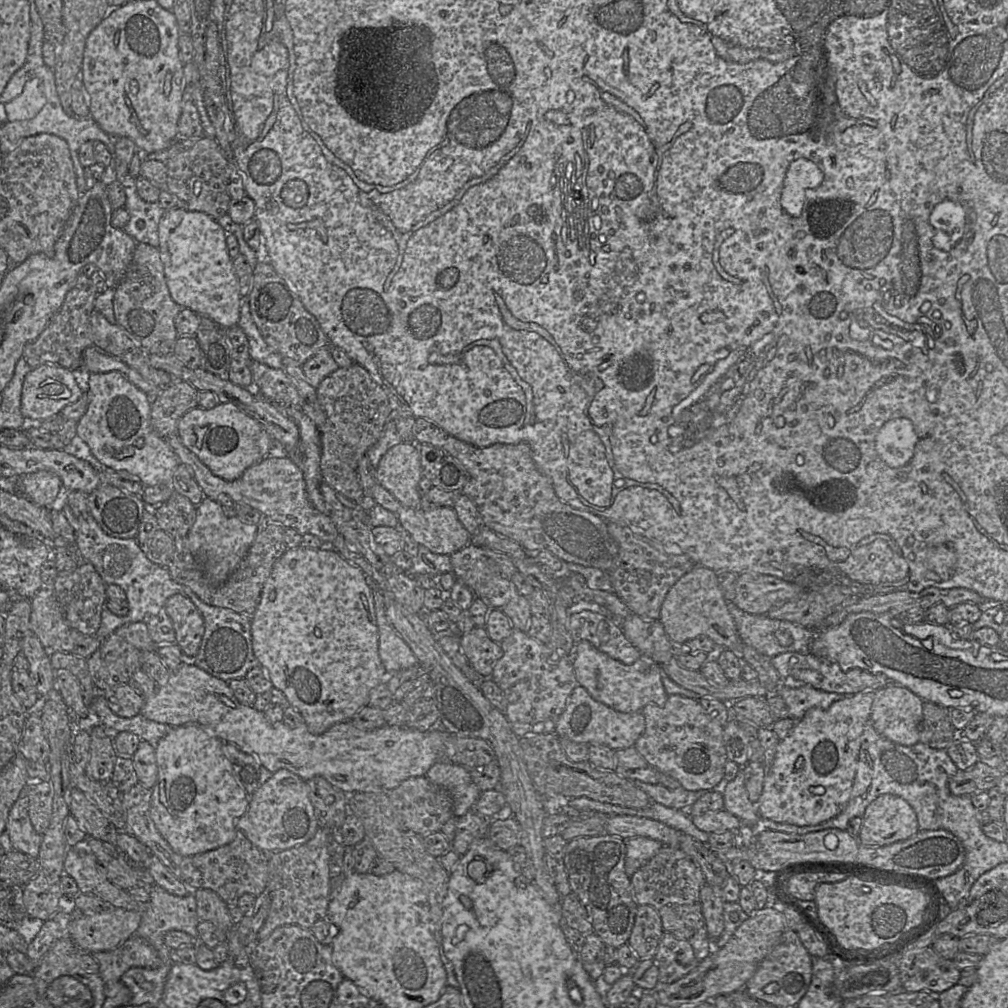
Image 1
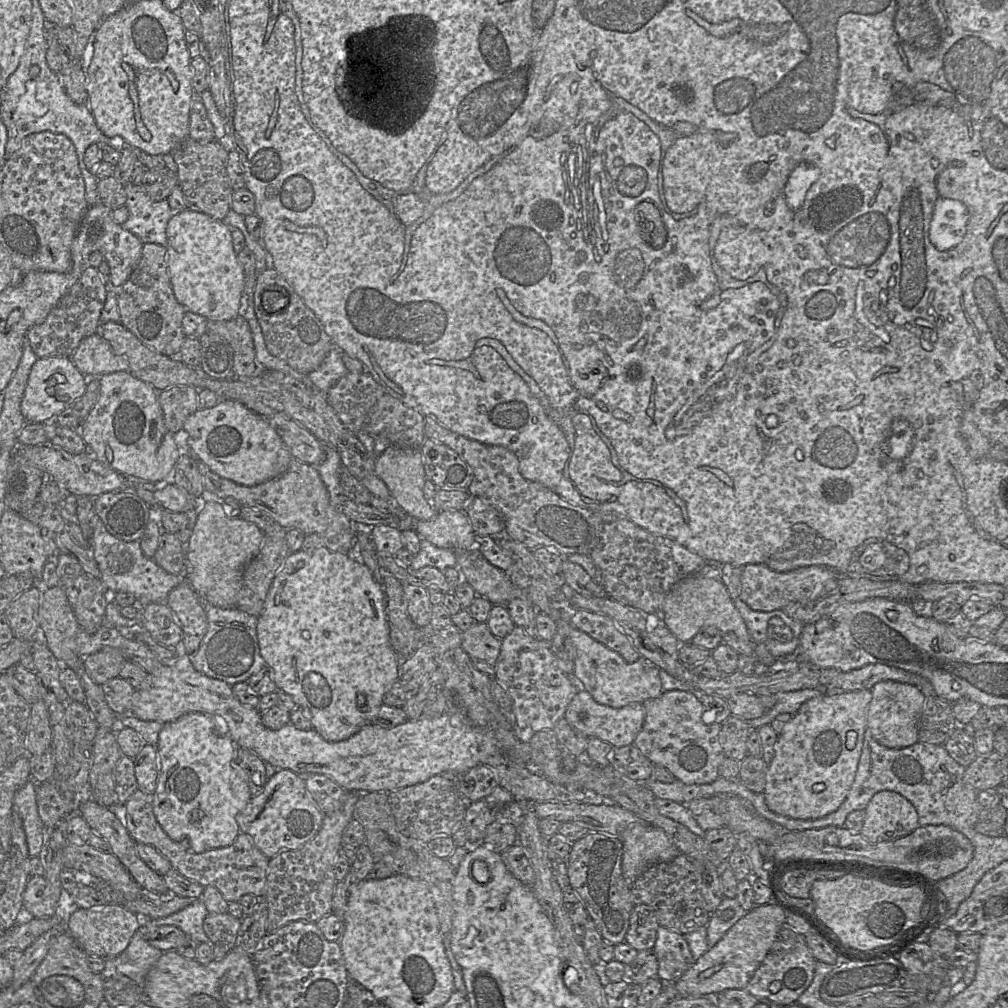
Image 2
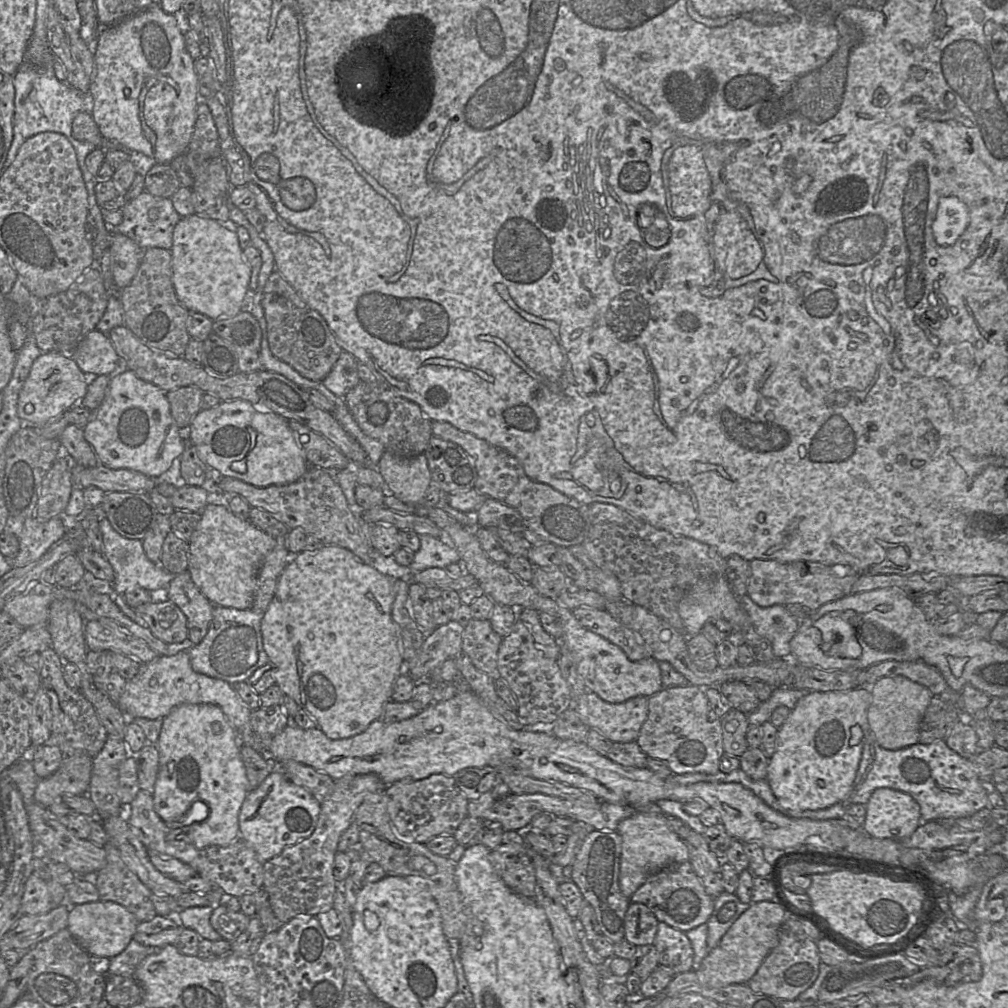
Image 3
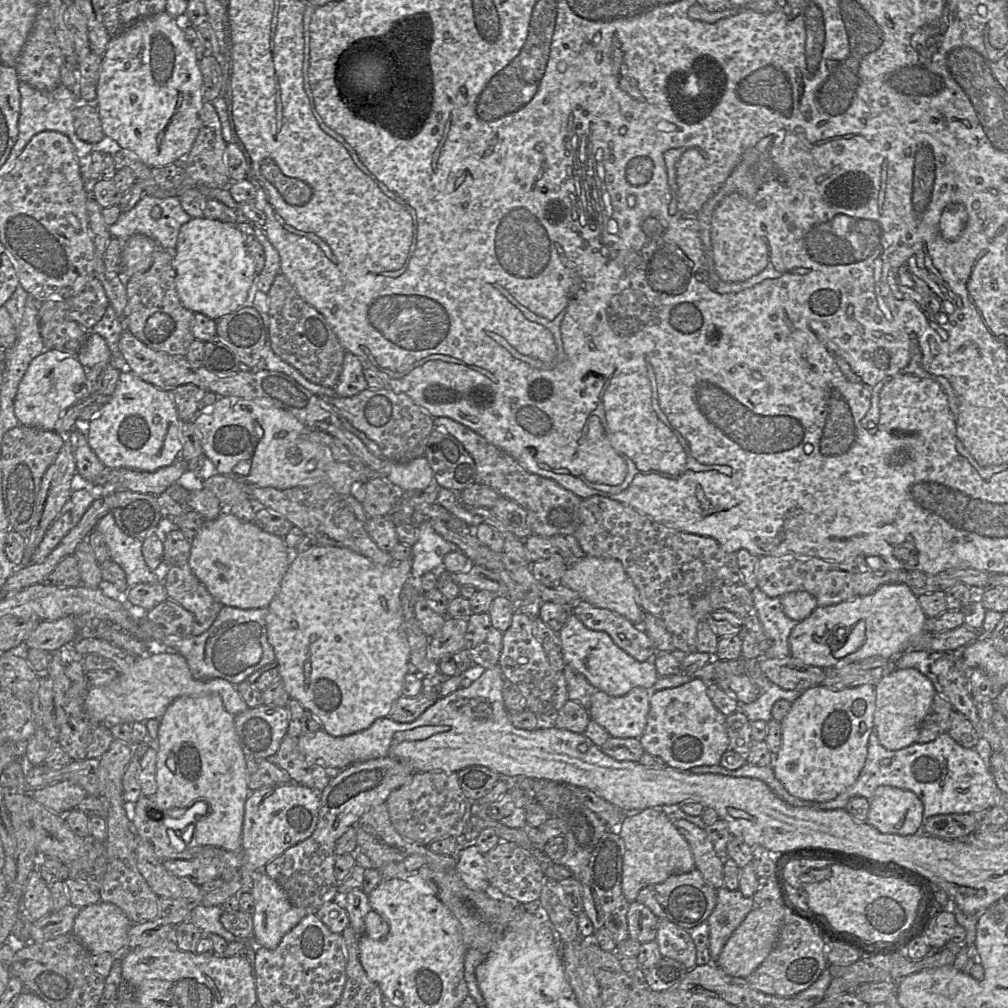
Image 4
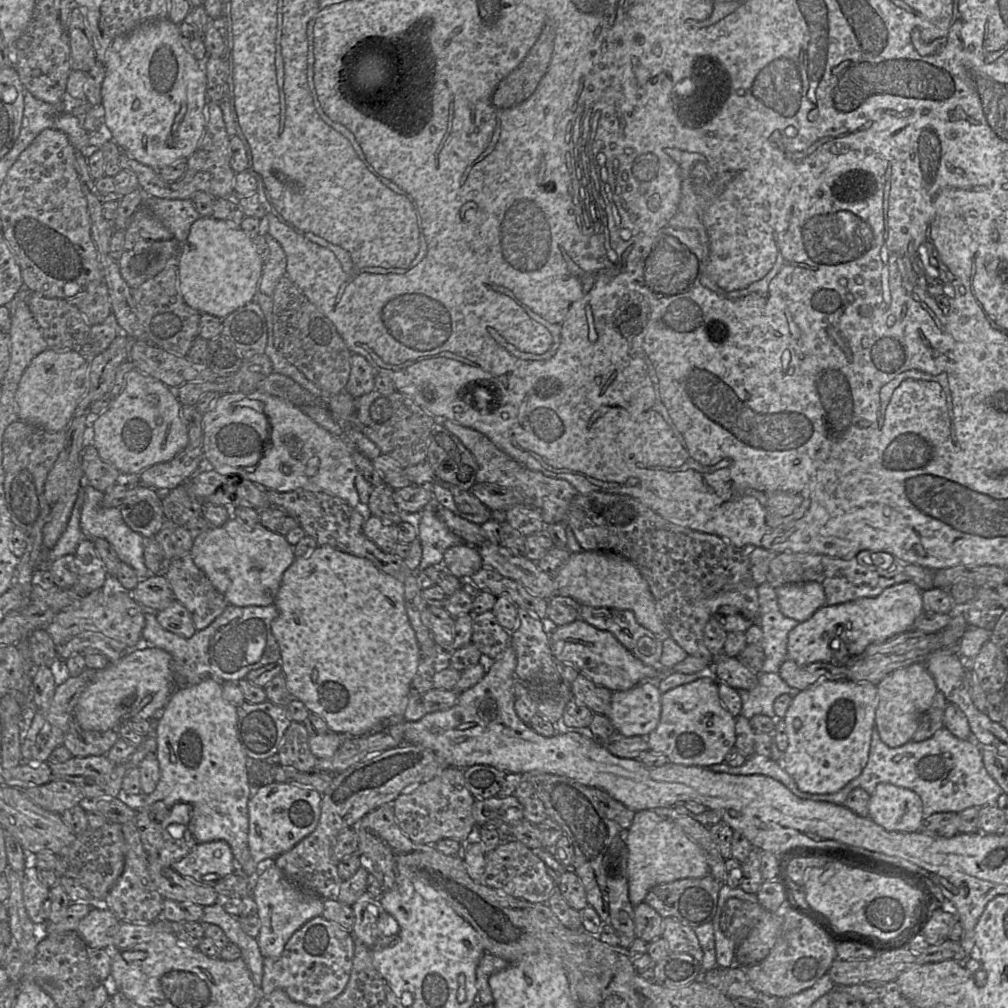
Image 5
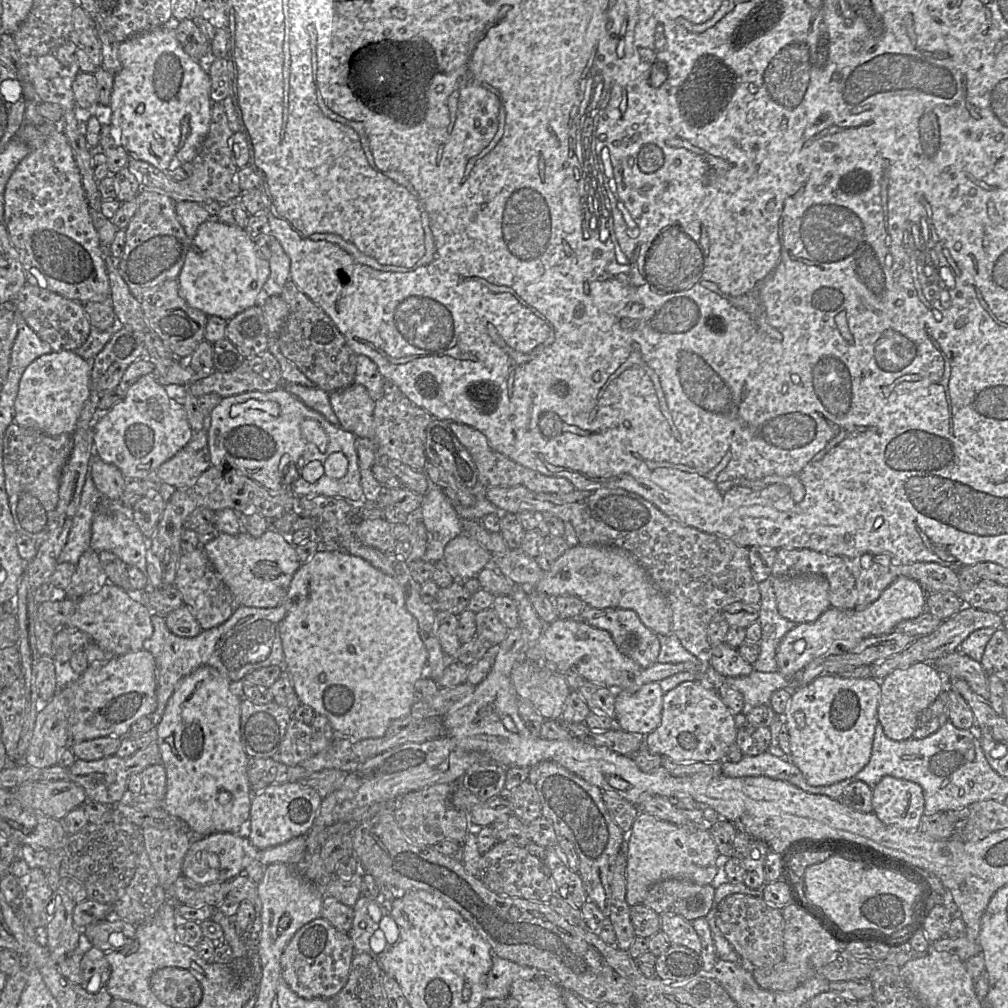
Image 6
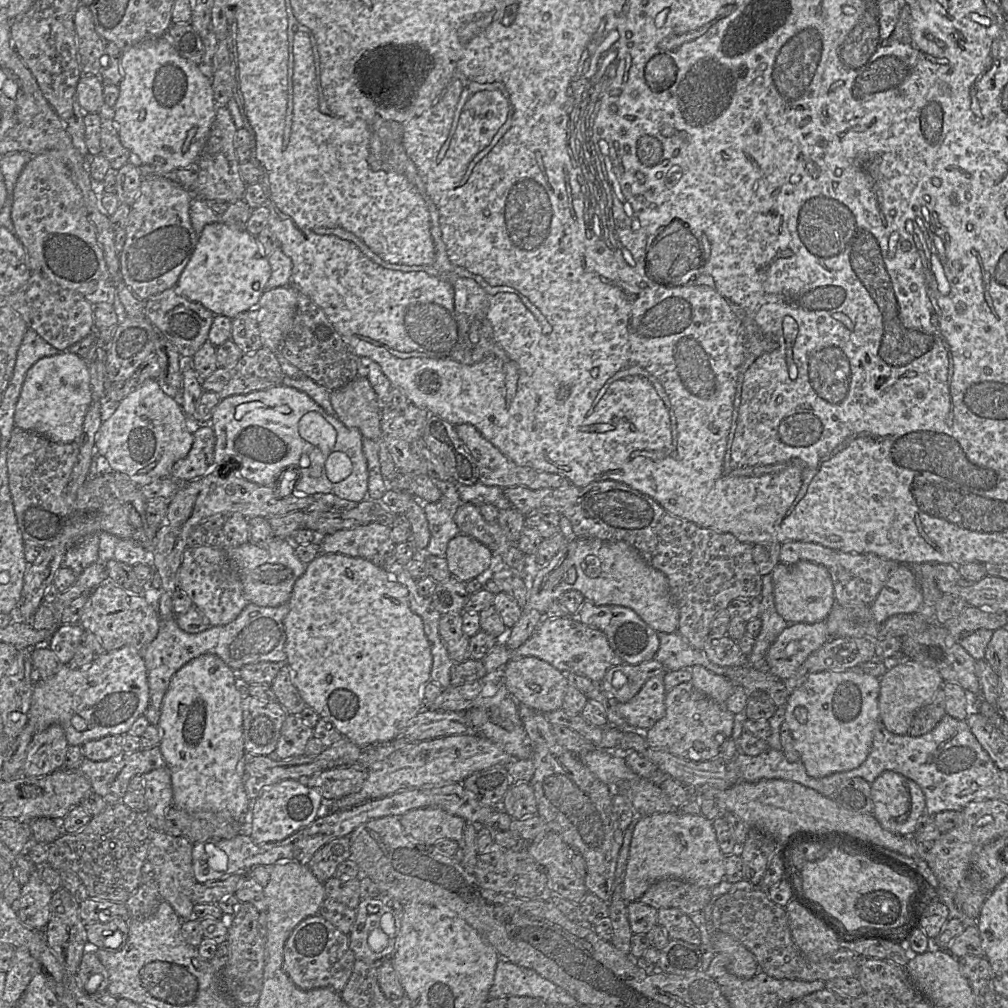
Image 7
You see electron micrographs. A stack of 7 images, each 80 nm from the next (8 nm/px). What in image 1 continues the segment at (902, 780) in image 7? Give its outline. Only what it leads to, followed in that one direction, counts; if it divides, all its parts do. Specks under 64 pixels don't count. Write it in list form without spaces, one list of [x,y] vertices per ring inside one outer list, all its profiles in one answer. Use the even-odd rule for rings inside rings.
[[[882,794],[866,808],[857,836],[866,846],[880,847],[908,839],[918,830],[917,814],[910,804],[899,796]]]

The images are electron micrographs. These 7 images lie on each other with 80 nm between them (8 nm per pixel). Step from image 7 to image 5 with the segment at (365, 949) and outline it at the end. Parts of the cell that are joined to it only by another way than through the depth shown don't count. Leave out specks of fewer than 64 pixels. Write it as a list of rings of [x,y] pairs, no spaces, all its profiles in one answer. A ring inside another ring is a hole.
[[[366,892],[351,906],[355,917],[352,934],[354,936],[354,944],[355,941],[361,942],[372,950],[376,941],[384,936],[379,928],[378,920],[367,912],[366,907],[369,904],[382,907],[377,898],[371,897]]]

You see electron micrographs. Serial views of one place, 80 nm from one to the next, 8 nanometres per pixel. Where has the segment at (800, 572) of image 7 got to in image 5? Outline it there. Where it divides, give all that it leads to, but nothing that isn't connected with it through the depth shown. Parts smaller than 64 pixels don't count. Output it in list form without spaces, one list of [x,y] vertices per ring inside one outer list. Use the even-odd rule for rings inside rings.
[[[815,581],[785,584],[774,589],[782,614],[798,623],[808,620],[826,604],[824,588]]]

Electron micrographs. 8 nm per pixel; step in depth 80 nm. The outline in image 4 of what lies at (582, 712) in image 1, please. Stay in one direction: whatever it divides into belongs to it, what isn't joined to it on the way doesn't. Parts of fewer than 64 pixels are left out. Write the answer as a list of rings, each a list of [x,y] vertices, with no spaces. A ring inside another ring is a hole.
[[[643,687],[618,697],[597,691],[588,713],[611,737],[640,738],[647,724],[651,695],[652,691]]]

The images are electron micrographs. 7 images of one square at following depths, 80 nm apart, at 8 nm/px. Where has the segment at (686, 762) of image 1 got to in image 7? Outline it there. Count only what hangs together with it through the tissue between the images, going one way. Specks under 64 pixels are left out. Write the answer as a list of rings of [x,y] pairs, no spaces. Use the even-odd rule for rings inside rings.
[[[691,681],[675,686],[665,696],[665,715],[653,727],[643,733],[648,745],[668,753],[688,759],[687,755],[694,748],[701,755],[701,760],[710,760],[720,754],[724,739],[732,738],[734,714],[724,704],[718,703],[698,690]]]

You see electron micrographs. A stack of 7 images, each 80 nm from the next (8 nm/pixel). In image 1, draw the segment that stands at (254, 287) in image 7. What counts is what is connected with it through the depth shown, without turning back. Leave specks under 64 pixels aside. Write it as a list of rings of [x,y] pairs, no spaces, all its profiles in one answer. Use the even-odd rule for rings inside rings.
[[[174,208],[166,210],[161,217],[158,236],[158,249],[173,301],[182,309],[206,315],[223,329],[237,325],[241,304],[240,288],[222,226],[206,213]]]

